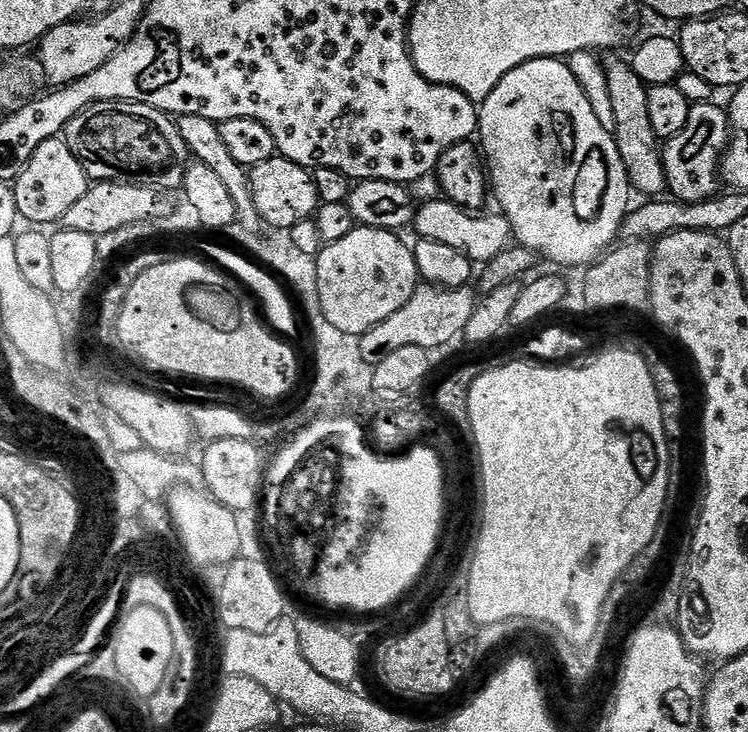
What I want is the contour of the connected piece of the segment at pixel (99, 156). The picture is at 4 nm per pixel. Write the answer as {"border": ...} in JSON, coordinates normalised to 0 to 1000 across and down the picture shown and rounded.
{"border":[[[148,137],[123,142],[104,154],[83,182],[91,193],[94,205],[112,223],[119,242],[124,247],[158,246],[175,242],[175,235],[198,235],[202,230],[219,230],[218,255],[225,260],[241,260],[246,255],[246,239],[254,223],[254,209],[235,164],[222,153],[213,153],[206,145],[180,142],[178,137]]]}

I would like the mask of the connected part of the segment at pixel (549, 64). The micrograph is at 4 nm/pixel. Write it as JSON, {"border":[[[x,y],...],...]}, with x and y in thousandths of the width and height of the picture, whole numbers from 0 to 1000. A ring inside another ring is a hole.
{"border":[[[729,79],[725,82],[710,82],[676,101],[666,117],[650,133],[639,148],[639,190],[640,201],[644,204],[646,217],[650,220],[650,235],[655,242],[655,257],[660,264],[660,273],[668,277],[667,288],[684,306],[684,321],[699,337],[714,342],[723,351],[739,355],[743,361],[781,361],[790,362],[802,354],[809,344],[820,337],[821,329],[829,321],[829,310],[834,296],[842,288],[840,279],[840,262],[842,264],[842,247],[840,234],[832,221],[832,210],[826,210],[824,187],[805,167],[799,167],[799,156],[794,156],[794,145],[789,145],[789,134],[773,117],[773,107],[759,93],[758,86],[749,79]]]}

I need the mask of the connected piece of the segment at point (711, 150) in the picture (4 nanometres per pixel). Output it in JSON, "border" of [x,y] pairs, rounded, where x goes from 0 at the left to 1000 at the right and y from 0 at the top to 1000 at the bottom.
{"border":[[[925,142],[917,173],[886,198],[890,257],[905,275],[929,276],[959,266],[965,251],[965,220],[976,195],[973,156],[957,142]]]}

